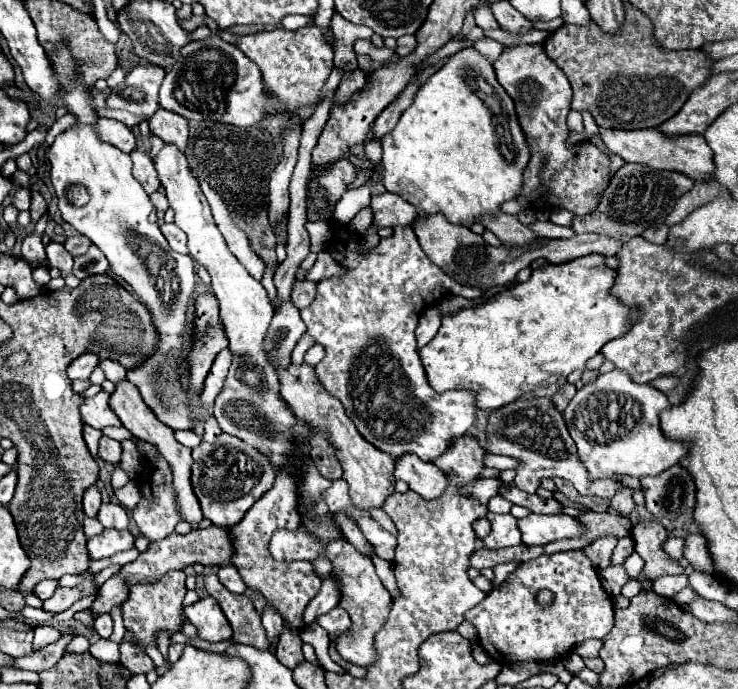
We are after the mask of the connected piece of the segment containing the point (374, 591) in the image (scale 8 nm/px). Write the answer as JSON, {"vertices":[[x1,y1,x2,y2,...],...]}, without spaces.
{"vertices":[[339,538,333,544,329,544,327,548,329,560,333,564,333,572,341,572,341,582,345,584,345,596,341,596,341,604,351,618,351,630,343,632,341,636,337,636,337,640,333,640,331,644,335,646,335,650,339,652,339,656,355,666,371,666,377,660,377,652,373,648,373,640,375,634,381,630,381,626,385,624,385,618,389,614,389,606,391,606,391,596,385,590,385,586,381,584,379,576,375,574,375,566,369,558,361,556,359,552,355,552,355,548,345,540]]}

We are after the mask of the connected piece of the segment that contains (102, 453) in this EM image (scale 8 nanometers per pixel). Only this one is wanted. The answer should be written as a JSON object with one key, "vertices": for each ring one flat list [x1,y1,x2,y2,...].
{"vertices":[[101,436,101,440,99,440,99,458,103,462,111,462,111,464,117,466,119,458,121,458,121,444,117,440]]}

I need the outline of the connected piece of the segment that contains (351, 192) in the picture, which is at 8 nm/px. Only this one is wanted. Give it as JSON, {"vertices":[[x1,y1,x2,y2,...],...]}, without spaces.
{"vertices":[[377,172,363,186,354,189,348,189,335,206,333,220,346,225,355,215,365,207,370,206,371,184,377,181]]}

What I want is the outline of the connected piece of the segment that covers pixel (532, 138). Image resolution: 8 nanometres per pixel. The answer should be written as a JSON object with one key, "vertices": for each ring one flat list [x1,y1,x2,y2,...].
{"vertices":[[541,44,511,46,493,62,497,80,515,102,517,120,527,138,529,162,523,172,521,196,529,198,531,210,565,208,575,216,597,208,613,172,609,156,591,142,569,142,567,114,571,110,571,84,567,76,545,56]]}

